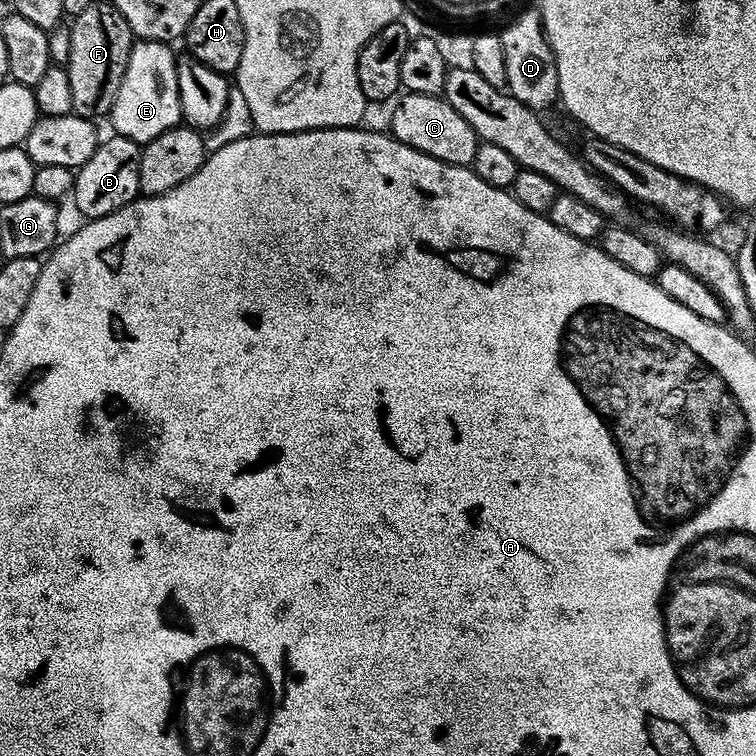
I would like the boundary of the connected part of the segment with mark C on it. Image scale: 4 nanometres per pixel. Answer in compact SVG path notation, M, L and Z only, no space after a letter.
M408 92L401 95L395 104L396 109L392 112L392 128L390 127L390 135L394 139L447 164L472 165L474 154L482 141L474 134L474 126L470 126L470 122L466 122L466 118L462 118L462 114L454 110L454 106L446 103L443 95L427 96Z

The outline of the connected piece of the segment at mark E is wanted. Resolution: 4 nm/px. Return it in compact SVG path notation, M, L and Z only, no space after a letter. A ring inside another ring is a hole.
M141 40L133 43L130 62L126 62L124 84L118 86L110 121L115 135L125 136L141 146L149 144L158 134L181 123L178 98L177 53L172 53L167 43L159 40Z

